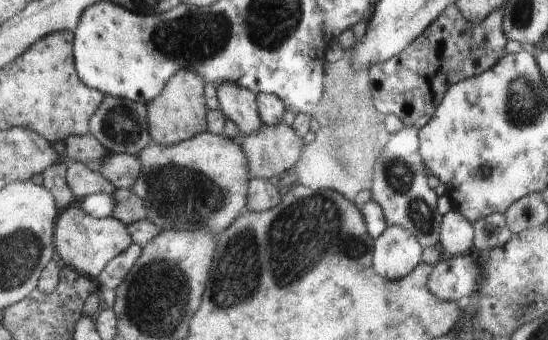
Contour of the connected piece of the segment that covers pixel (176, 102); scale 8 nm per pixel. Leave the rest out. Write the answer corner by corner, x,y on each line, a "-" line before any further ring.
190,69
179,70
165,89
153,101
146,104
148,115
148,130
153,143
163,146
173,146
174,143
194,138
207,129
208,119
205,119
207,107
203,99
203,87
205,81
199,77
196,71

